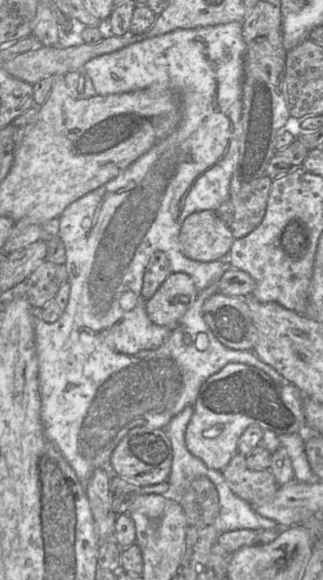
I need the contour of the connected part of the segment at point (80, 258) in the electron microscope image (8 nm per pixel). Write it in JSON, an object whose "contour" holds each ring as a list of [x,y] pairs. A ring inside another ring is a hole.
{"contour":[[[234,21],[216,26],[194,29],[177,29],[163,35],[146,38],[125,46],[118,51],[91,59],[82,69],[82,71],[90,77],[94,89],[99,95],[118,94],[142,89],[171,90],[179,95],[182,106],[181,122],[169,136],[157,143],[148,152],[129,165],[118,177],[71,203],[57,218],[59,223],[58,236],[65,247],[65,266],[68,272],[70,295],[67,306],[57,321],[54,323],[45,322],[40,317],[39,311],[36,312],[36,317],[34,319],[39,392],[41,395],[41,421],[46,438],[57,447],[84,486],[96,469],[104,469],[109,473],[110,477],[116,476],[111,472],[111,455],[115,447],[127,435],[127,433],[136,426],[146,426],[165,430],[166,426],[174,416],[179,414],[185,407],[192,406],[202,384],[207,380],[207,378],[220,371],[226,364],[242,363],[252,365],[264,371],[278,382],[283,384],[290,383],[271,365],[261,361],[253,350],[233,350],[224,346],[215,337],[203,317],[201,298],[196,298],[192,306],[175,324],[172,326],[160,326],[154,324],[147,316],[145,307],[146,299],[144,299],[141,294],[146,266],[152,255],[157,251],[162,251],[167,255],[172,273],[182,272],[188,274],[198,291],[205,289],[212,283],[217,283],[222,275],[232,268],[227,259],[201,262],[188,258],[182,251],[180,230],[184,220],[192,213],[202,210],[215,211],[230,198],[230,181],[238,162],[240,138],[243,133],[241,122],[242,85],[246,50],[247,46],[242,37],[242,22]],[[199,334],[204,334],[207,338],[207,347],[204,350],[199,350],[195,345],[196,338]]]}

